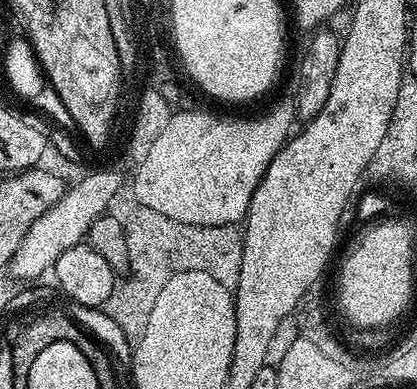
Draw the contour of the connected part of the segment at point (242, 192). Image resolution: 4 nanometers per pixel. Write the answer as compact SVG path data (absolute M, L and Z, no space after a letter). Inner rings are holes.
M284 104L270 109L257 120L246 118L241 123L212 120L209 116L175 117L163 135L155 139L146 158L135 165L137 168L136 177L132 180L132 192L144 210L157 212L180 223L198 227L239 225L248 215L250 198L258 182L289 139L293 131L292 120L293 109Z

